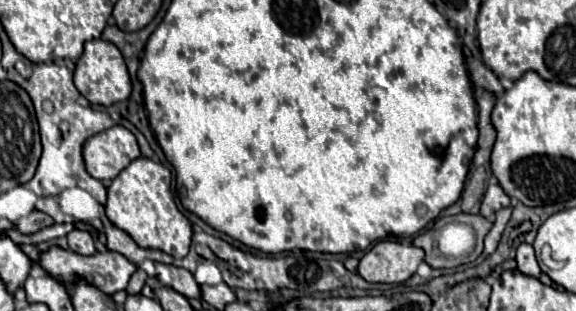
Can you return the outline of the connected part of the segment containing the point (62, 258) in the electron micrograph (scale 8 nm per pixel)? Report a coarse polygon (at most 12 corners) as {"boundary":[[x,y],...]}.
{"boundary":[[40,251],[34,265],[64,285],[78,279],[106,295],[124,291],[138,269],[124,255]]}

